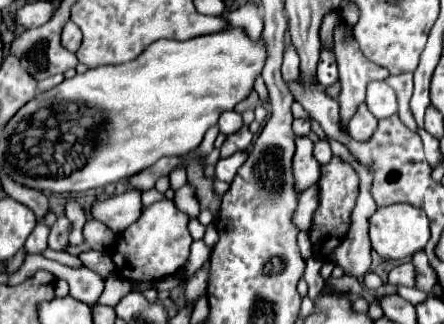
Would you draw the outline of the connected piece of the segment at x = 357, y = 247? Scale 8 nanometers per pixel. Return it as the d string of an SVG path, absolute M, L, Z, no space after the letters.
M329 140L331 144L331 150L335 156L341 156L343 160L347 160L349 164L355 166L357 174L359 174L359 180L361 180L361 186L359 186L359 198L357 198L357 206L353 210L353 226L351 226L351 232L349 236L343 240L343 244L333 252L331 260L335 260L337 266L343 268L343 272L347 276L353 276L353 278L361 278L367 274L369 266L371 266L371 244L369 244L369 216L377 210L377 204L375 200L371 198L371 172L367 168L361 168L359 162L351 156L351 152L339 144L339 142L333 142Z

